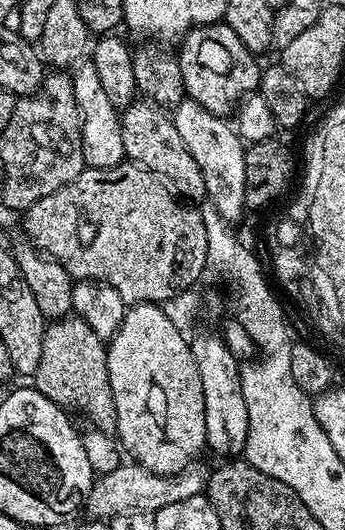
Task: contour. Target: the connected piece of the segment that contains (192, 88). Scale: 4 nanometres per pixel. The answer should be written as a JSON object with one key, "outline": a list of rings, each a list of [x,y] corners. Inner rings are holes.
{"outline":[[[220,20],[208,26],[196,26],[181,39],[183,47],[177,50],[181,76],[185,80],[186,97],[192,98],[201,108],[220,116],[227,116],[240,101],[259,89],[260,59],[241,44],[237,32]]]}

